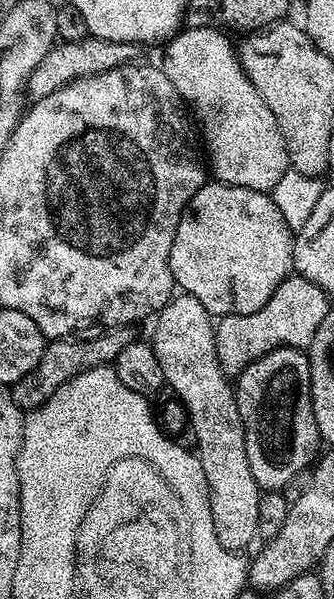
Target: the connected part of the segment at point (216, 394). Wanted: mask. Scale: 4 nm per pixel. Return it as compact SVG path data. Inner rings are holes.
M174 295L170 298L170 304L165 305L162 312L157 314L154 323L152 346L163 371L163 379L168 389L174 392L171 394L181 401L182 406L188 411L194 428L194 445L200 463L204 467L204 479L208 483L210 510L212 523L216 527L216 539L220 539L220 547L241 554L242 549L248 548L258 537L258 516L263 490L258 488L256 479L252 475L252 467L248 467L244 423L240 419L235 386L220 367L216 347L216 325L212 320L212 314L195 297Z

